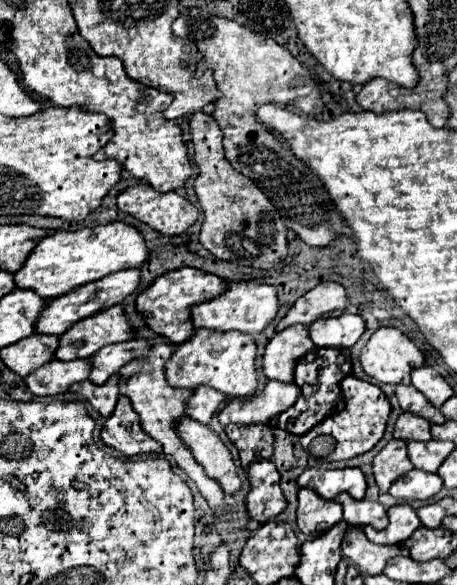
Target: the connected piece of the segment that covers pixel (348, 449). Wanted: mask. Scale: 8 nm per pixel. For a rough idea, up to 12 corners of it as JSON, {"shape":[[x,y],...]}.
{"shape":[[357,376],[341,382],[345,408],[301,436],[337,440],[329,460],[369,452],[381,440],[391,404]]}

